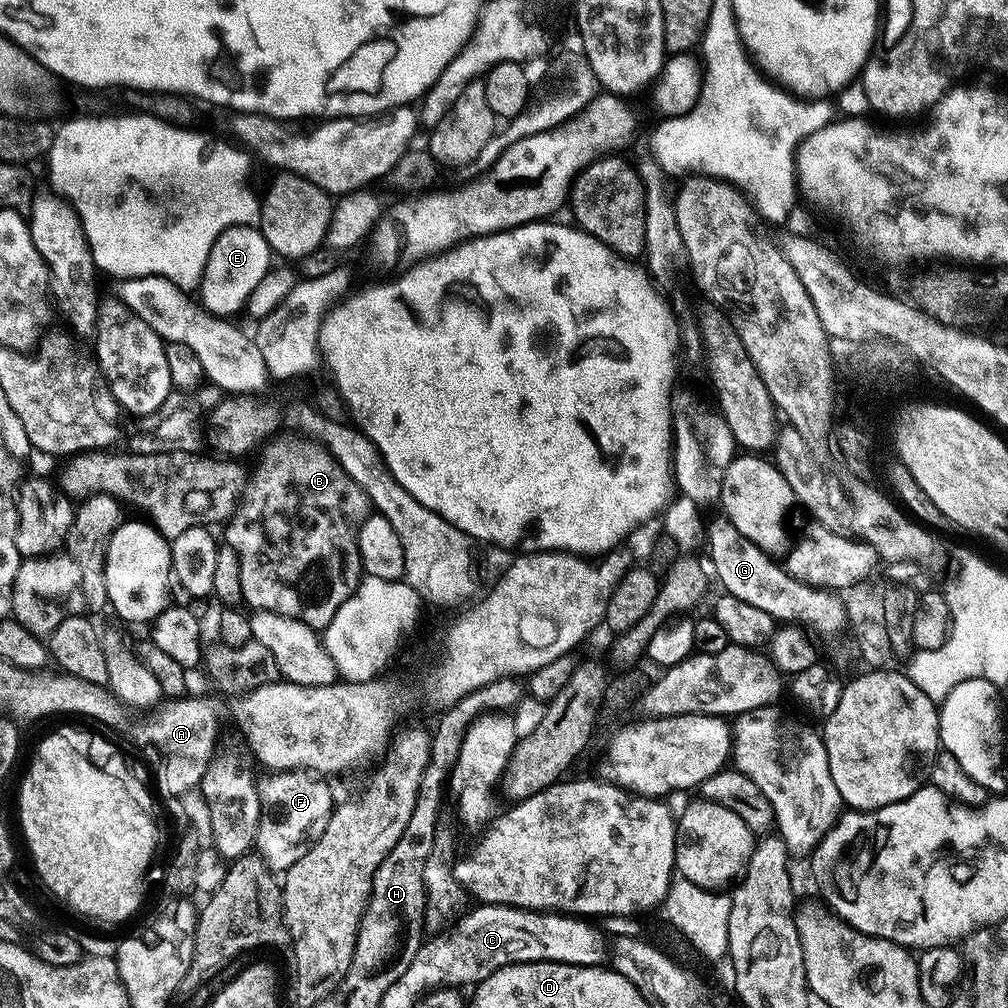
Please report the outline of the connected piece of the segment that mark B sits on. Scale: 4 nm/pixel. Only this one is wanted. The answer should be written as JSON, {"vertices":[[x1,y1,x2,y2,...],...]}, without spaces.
{"vertices":[[307,434,300,436,278,436,273,435,271,439,263,445,264,453,260,456,260,461,256,464,256,469,252,472,252,477,247,477,243,485,240,497,232,515,226,521,224,536,227,547,233,548,238,554,240,563,240,573,242,574,242,594,244,595,243,603,252,610,263,610,265,612,280,612,283,616,289,616,295,620,301,620,304,624,310,625,311,628,323,630,338,614,338,606,346,602,355,592,362,579,362,565,360,562,360,547,358,546,358,534,360,533,360,523,370,515,370,501,368,495,342,470,342,466,337,462,332,453,320,443,319,440,313,440]]}

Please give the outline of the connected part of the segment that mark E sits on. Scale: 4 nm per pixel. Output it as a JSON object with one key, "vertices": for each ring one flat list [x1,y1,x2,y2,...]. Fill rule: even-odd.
{"vertices":[[232,224,214,242,206,262,204,276,198,285,198,300,207,311,216,316,235,317,235,312,245,307,250,293,273,267,274,253,259,227,251,224]]}

